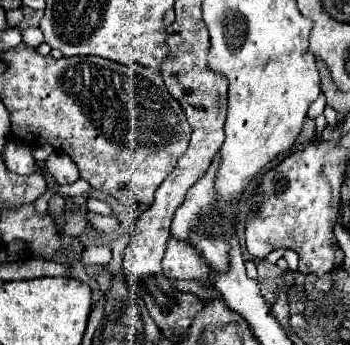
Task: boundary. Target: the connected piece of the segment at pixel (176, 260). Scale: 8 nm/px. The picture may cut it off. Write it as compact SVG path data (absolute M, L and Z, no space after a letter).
M171 238L163 258L163 274L167 278L195 280L199 276L207 276L207 268L203 268L199 254L191 244L187 244L187 240Z

